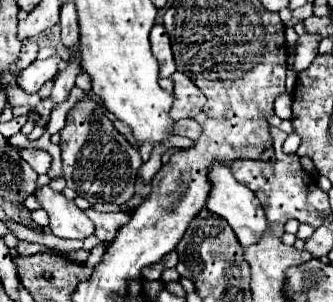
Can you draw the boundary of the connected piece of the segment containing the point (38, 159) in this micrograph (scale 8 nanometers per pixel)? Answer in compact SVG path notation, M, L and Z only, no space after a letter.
M25 148L21 150L21 158L33 166L33 170L37 174L47 174L51 168L51 156L45 150L37 150L37 148Z

